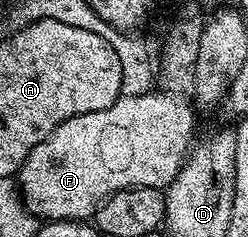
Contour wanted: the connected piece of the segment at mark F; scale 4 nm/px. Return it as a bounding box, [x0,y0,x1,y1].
[17,89,196,221]

